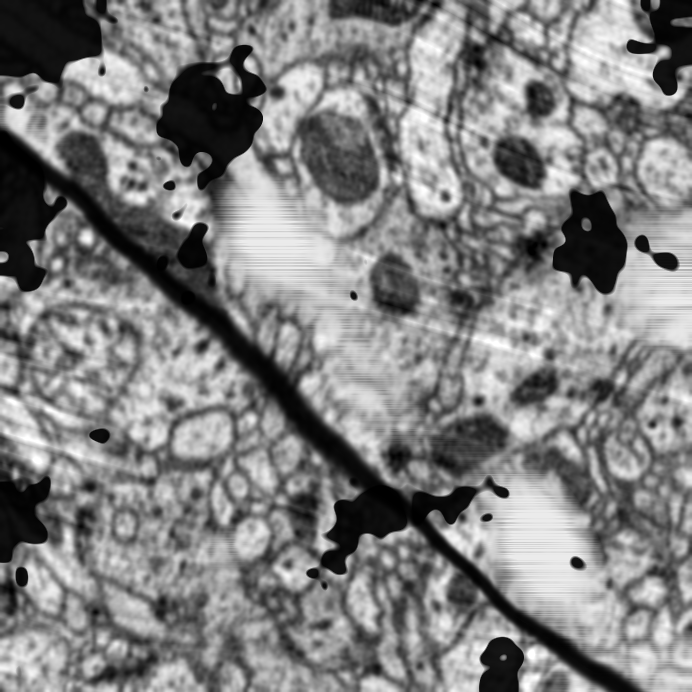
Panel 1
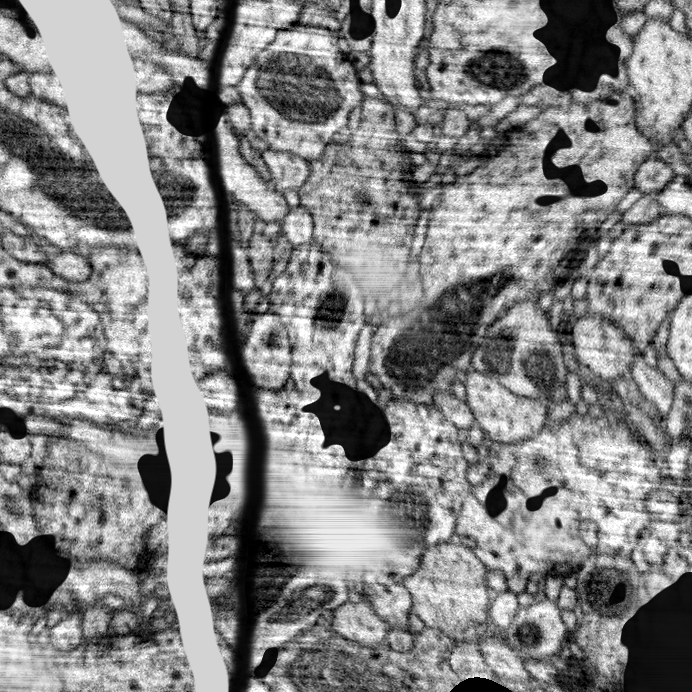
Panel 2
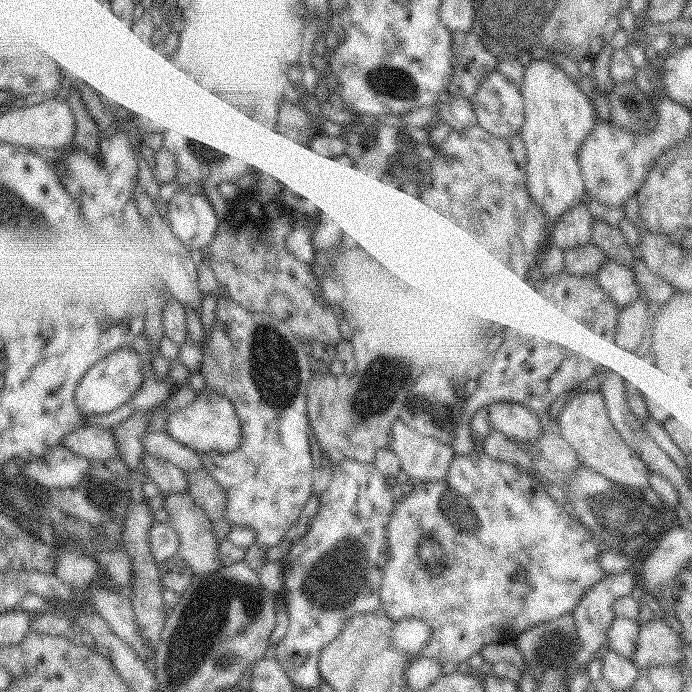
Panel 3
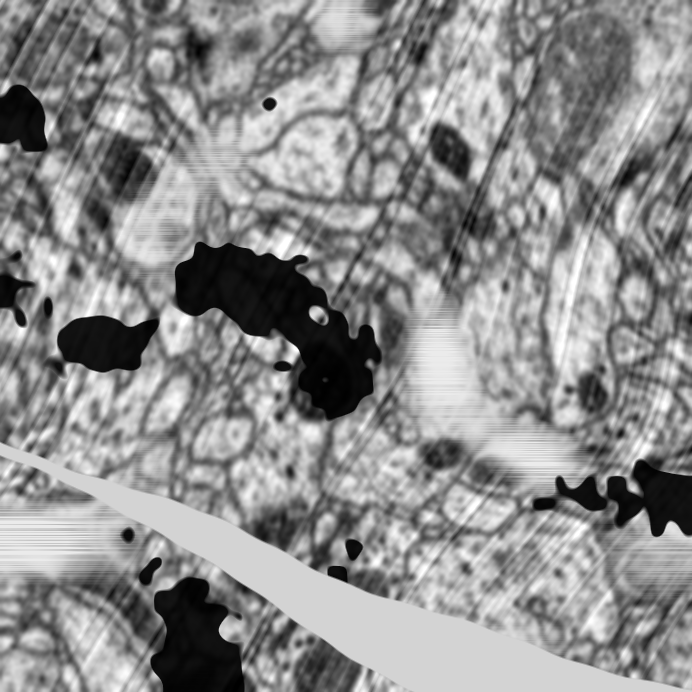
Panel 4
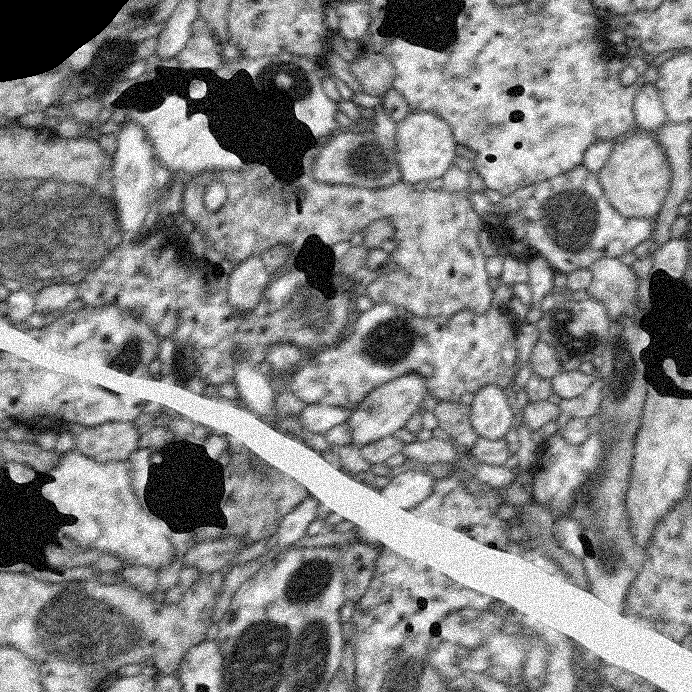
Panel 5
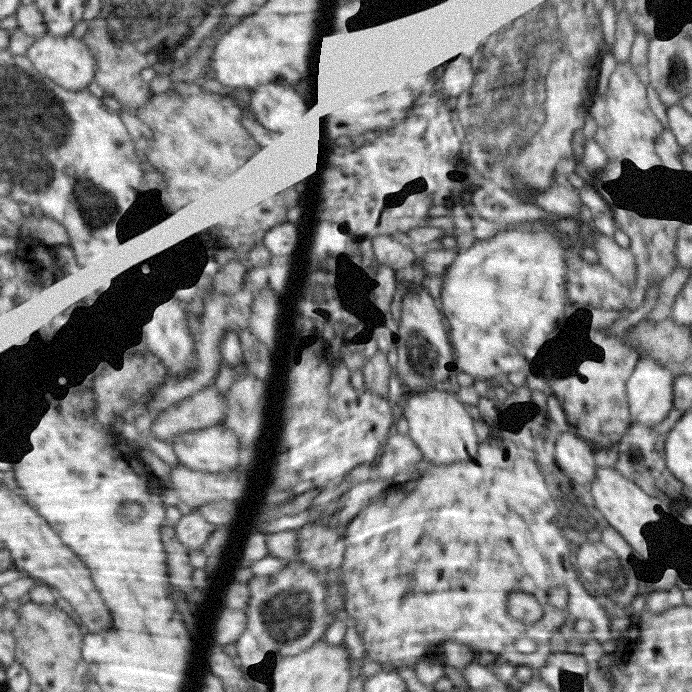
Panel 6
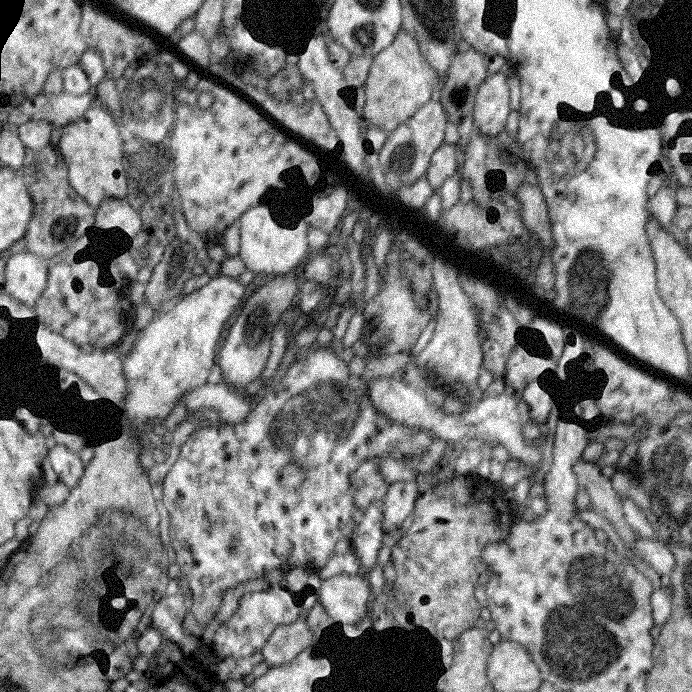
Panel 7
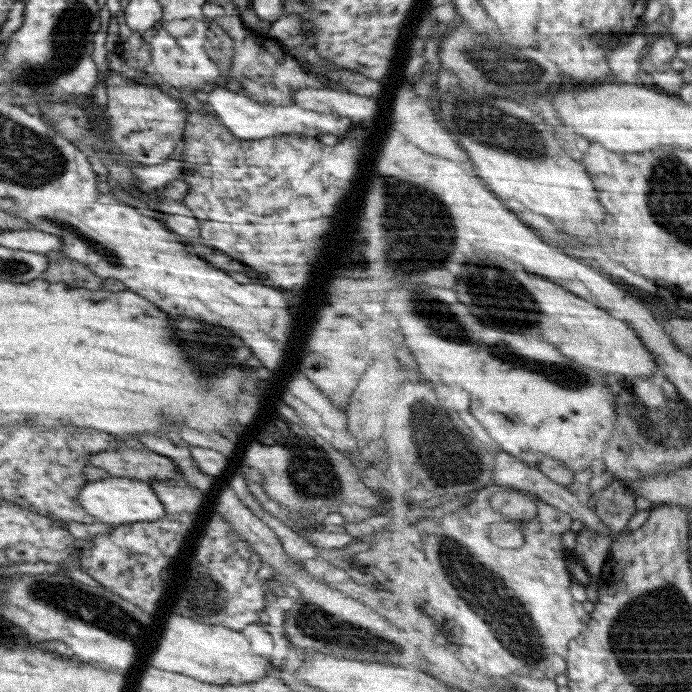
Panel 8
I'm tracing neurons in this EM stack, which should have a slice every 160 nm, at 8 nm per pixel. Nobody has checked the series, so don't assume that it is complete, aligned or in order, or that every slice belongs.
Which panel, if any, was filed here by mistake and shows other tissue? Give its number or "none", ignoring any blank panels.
8

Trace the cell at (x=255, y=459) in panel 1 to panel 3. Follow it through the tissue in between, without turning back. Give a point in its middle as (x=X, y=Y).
(x=199, y=548)

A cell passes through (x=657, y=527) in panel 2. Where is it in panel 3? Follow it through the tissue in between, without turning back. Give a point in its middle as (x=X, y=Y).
(x=594, y=615)

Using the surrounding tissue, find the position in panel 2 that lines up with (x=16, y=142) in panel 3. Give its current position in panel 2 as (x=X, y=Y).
(x=54, y=101)

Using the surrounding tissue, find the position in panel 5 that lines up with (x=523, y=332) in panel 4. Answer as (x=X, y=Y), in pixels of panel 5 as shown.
(x=232, y=182)

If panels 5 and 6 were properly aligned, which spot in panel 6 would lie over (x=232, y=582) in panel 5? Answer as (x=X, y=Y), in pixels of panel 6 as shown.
(x=134, y=121)

